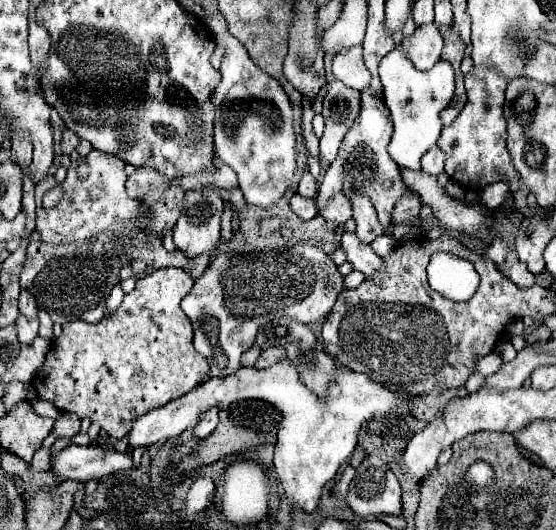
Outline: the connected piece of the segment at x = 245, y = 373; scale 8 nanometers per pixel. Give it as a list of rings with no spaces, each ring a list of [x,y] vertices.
[[[281,360],[269,370],[243,366],[231,376],[211,378],[189,394],[171,400],[167,406],[155,408],[135,418],[127,434],[129,448],[135,450],[139,446],[153,446],[155,442],[165,442],[173,436],[179,436],[183,430],[199,422],[201,412],[213,406],[225,408],[235,400],[263,400],[283,414],[283,422],[277,432],[273,464],[289,504],[301,508],[307,514],[315,512],[325,484],[335,478],[339,466],[353,454],[361,424],[373,418],[381,420],[389,412],[399,414],[411,410],[411,398],[407,394],[393,394],[381,384],[373,382],[367,374],[345,368],[337,368],[333,380],[327,386],[327,396],[319,398],[301,382],[291,360]]]

